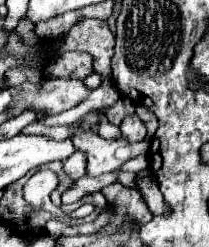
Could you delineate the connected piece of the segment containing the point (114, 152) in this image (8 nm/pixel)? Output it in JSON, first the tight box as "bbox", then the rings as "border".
{"bbox":[22,122,146,176],"border":[[[40,122],[28,124],[22,134],[46,134],[52,140],[70,138],[74,148],[82,148],[88,158],[88,174],[100,176],[106,172],[118,170],[124,162],[138,154],[146,154],[146,142],[128,142],[128,140],[104,140],[98,132],[72,132],[66,126],[48,128]]]}

